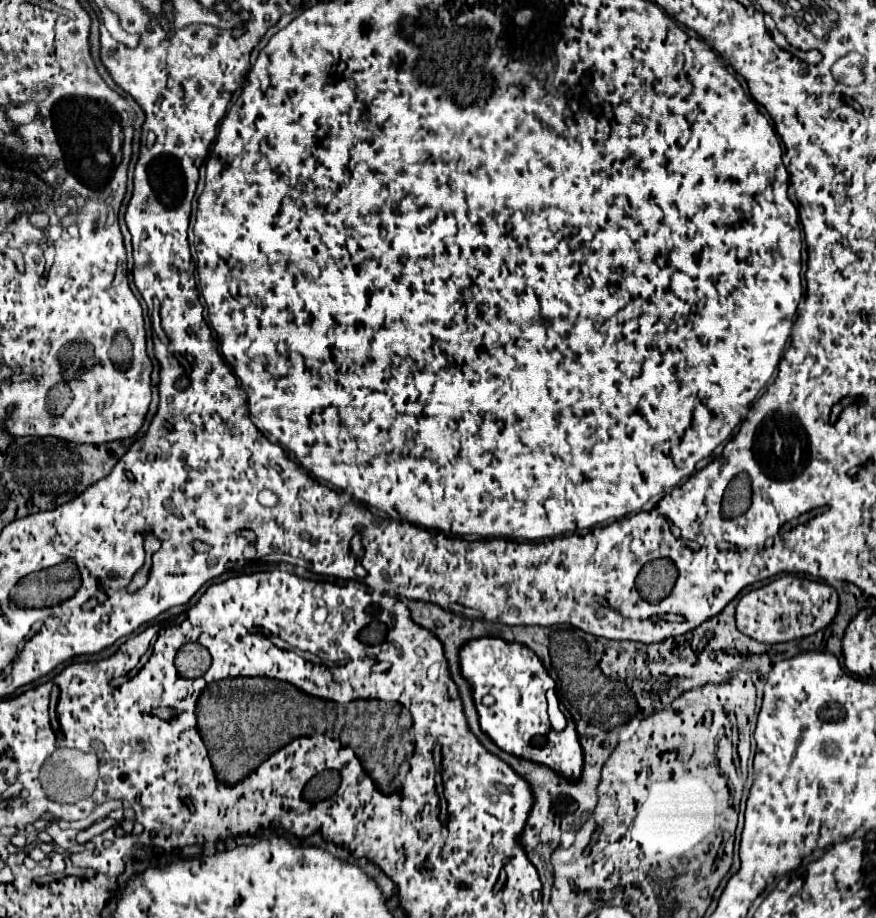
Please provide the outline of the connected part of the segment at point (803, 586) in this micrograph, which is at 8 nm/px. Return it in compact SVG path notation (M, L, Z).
M781 576L741 596L737 604L737 628L739 632L757 642L789 642L815 634L817 630L831 624L837 614L837 608L839 596L833 586L799 576Z

